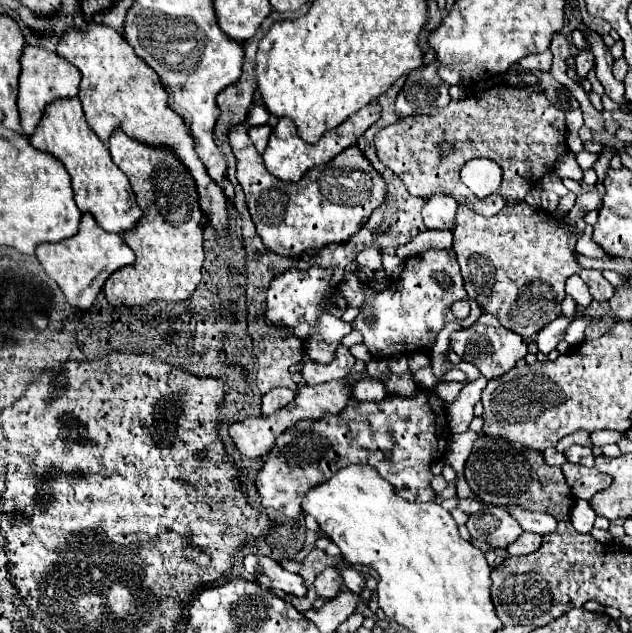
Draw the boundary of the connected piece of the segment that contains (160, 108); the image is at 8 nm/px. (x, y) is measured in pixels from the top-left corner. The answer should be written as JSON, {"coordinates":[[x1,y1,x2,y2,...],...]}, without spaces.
{"coordinates":[[88,21,86,31,68,29,58,37,56,53,78,67,82,81,80,81,80,101,84,107,84,115,88,125,96,131,96,135,106,143,110,133,116,125,120,125,132,139,148,143,148,145,164,145,176,151,180,161,188,167,196,181,196,189,200,193,200,207,204,217,212,223,212,227,224,233,228,225,228,211,226,211,226,195,216,185,208,173,204,163,194,151,192,135,184,125,182,117,176,115,168,107,168,93,162,87,156,71,144,65,140,57,136,57,134,49,126,43,126,39,108,25]]}

